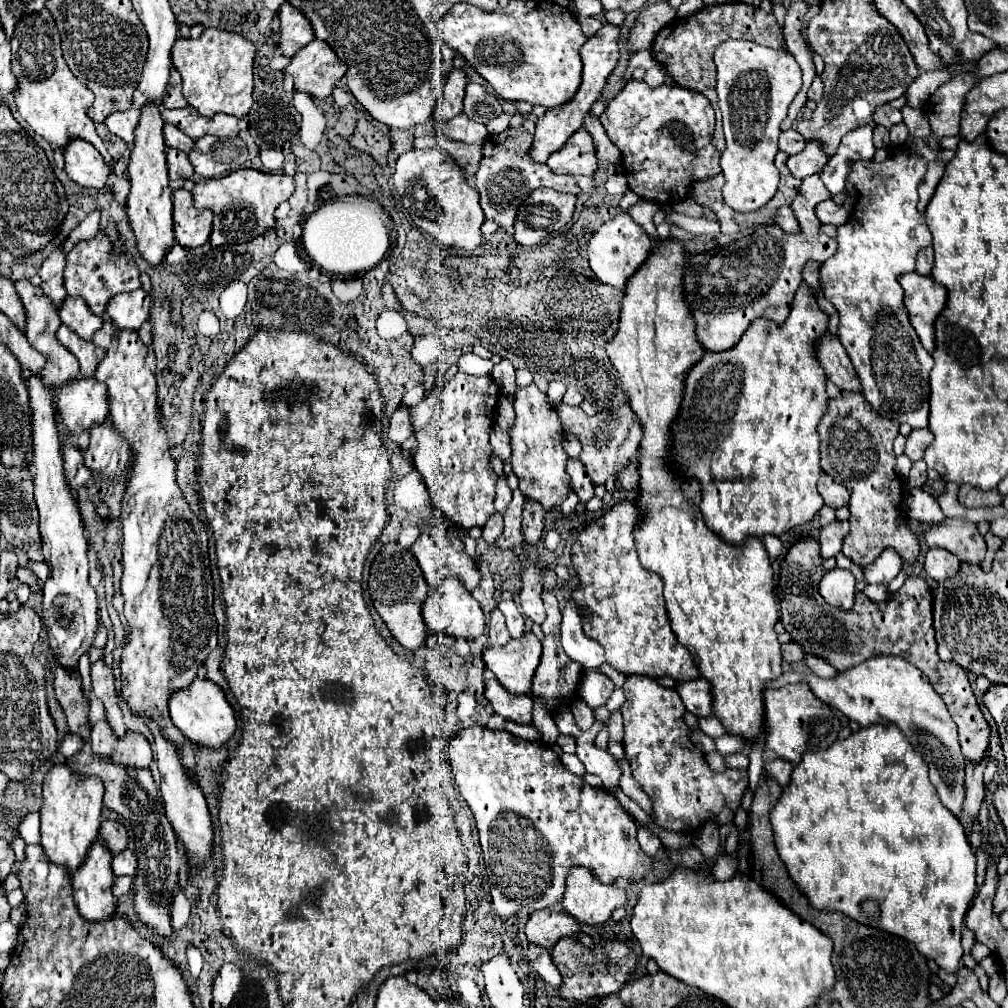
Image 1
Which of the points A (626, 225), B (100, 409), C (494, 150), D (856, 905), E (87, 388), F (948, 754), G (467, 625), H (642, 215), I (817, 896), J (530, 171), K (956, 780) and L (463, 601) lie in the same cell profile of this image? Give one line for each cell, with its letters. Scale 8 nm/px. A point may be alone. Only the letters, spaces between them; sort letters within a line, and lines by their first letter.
A
B E
C J
D I
F K
G L
H

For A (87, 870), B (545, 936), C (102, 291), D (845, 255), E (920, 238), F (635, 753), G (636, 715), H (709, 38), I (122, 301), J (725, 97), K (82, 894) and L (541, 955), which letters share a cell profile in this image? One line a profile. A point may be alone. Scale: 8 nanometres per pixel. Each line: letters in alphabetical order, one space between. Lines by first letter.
A K
B
C
D E
F G
H
I
J
L

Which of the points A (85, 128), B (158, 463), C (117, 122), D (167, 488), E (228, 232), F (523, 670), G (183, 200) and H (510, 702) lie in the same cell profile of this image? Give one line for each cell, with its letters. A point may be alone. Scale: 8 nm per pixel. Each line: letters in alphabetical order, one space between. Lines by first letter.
A
B D
C
E
F
G
H

